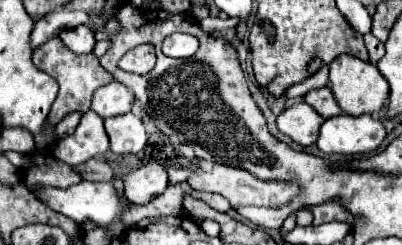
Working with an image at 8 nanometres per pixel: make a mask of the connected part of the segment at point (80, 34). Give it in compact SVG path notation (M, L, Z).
M79 25L73 29L65 29L59 33L59 39L73 53L89 53L95 47L95 33L87 25Z

